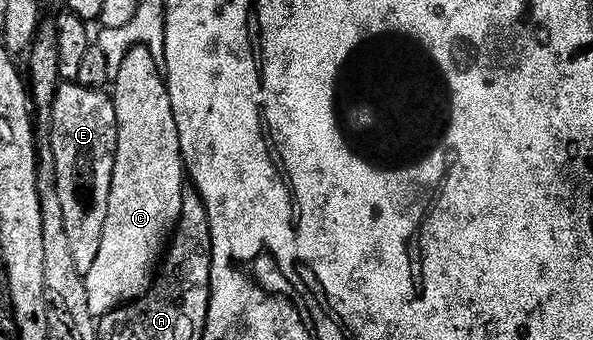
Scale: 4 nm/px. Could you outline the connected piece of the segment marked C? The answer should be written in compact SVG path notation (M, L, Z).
M135 46L114 73L115 84L118 148L108 205L106 262L108 258L111 305L119 308L144 297L152 288L162 251L182 212L186 171L161 63L150 56L146 47Z

